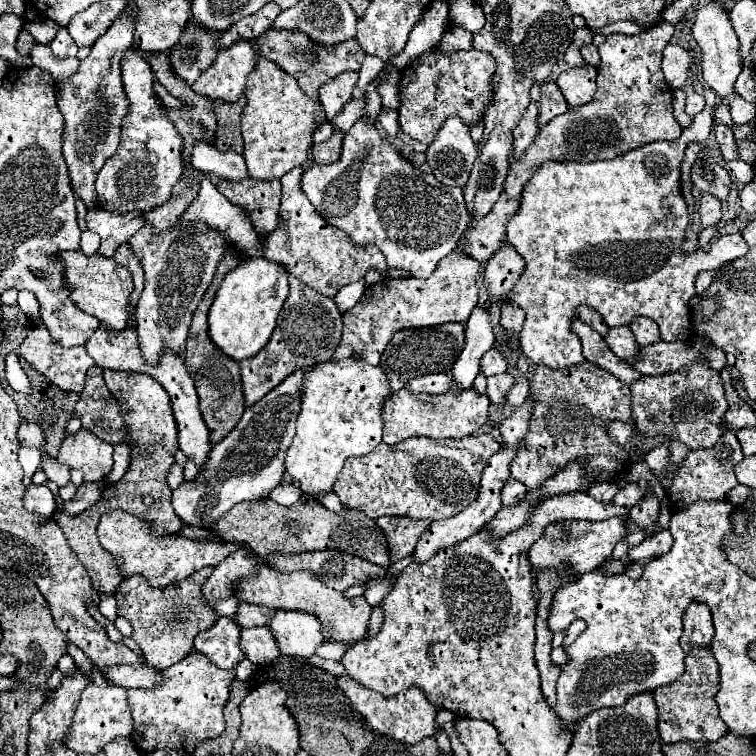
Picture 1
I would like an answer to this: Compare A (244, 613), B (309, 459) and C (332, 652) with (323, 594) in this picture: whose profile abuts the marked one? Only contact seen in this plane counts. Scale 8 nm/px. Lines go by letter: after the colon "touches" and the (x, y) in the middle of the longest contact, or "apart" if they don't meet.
A: touches (260, 604)
B: apart
C: touches (338, 641)

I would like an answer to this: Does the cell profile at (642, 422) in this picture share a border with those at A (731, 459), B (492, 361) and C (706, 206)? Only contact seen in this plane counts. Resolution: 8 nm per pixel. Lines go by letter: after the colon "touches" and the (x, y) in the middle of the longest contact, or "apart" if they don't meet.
A: touches (710, 446)
B: apart
C: apart

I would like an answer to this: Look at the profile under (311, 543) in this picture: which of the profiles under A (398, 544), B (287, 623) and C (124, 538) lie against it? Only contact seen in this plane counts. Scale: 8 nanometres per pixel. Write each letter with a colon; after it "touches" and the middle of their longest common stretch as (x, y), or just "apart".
A: touches (384, 539)
B: apart
C: touches (234, 542)

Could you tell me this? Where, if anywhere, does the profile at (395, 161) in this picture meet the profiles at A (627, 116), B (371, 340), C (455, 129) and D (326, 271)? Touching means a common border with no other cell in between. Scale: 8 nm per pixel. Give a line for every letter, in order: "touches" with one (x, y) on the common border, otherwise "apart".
A: touches (465, 231)
B: touches (437, 265)
C: touches (437, 177)
D: touches (336, 226)

